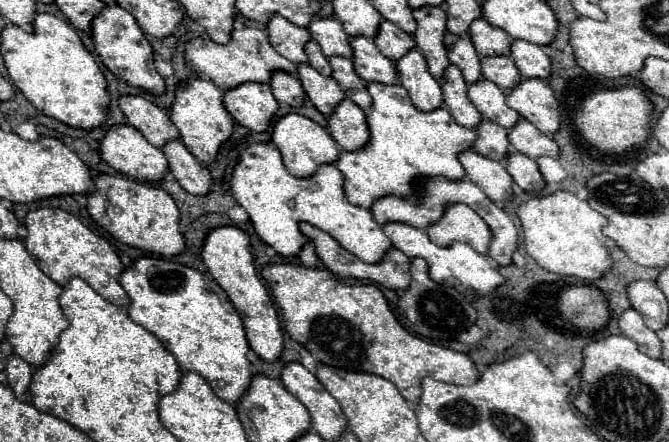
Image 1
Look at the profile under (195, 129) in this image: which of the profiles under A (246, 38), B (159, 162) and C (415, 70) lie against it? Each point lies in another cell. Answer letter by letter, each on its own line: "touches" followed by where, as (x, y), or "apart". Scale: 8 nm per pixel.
A: touches (209, 81)
B: apart
C: apart

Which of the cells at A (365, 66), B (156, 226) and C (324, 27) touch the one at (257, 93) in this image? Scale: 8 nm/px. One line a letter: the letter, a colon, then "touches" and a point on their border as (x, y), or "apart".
A: apart
B: apart
C: apart

